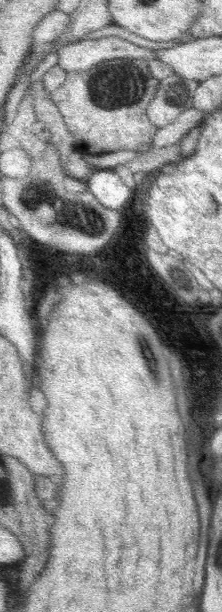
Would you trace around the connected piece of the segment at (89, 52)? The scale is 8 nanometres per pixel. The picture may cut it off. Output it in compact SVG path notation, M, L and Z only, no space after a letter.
M117 36L99 39L81 39L74 43L63 44L57 50L57 65L66 73L84 71L94 64L111 58L153 59L153 51L135 45Z

